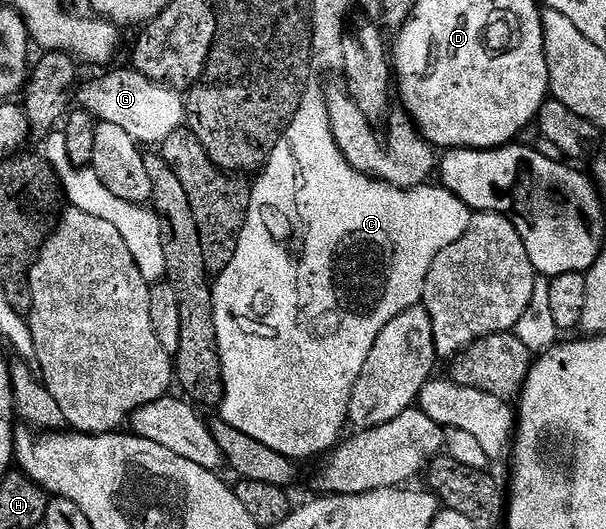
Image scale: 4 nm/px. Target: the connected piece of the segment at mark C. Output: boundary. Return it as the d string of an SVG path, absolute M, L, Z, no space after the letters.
M310 88L305 92L296 119L278 140L270 160L259 171L256 180L256 187L253 185L250 190L248 218L244 222L242 236L236 249L231 251L227 259L229 262L225 261L220 273L215 275L212 287L216 346L220 350L224 377L224 401L218 407L218 414L226 424L233 425L246 436L258 440L282 456L293 460L312 458L315 454L324 456L341 441L345 433L343 430L346 430L348 421L350 396L354 392L354 384L358 384L358 376L362 376L362 364L366 364L366 356L370 356L370 348L374 348L374 340L378 340L378 332L382 332L382 328L386 328L394 316L406 312L412 306L421 305L426 276L430 272L430 264L434 264L434 256L438 256L442 248L450 248L454 240L462 240L466 228L470 228L474 212L458 196L444 189L443 185L425 184L412 190L399 190L397 186L369 178L349 164L347 156L340 151L332 135L332 115L323 89Z

